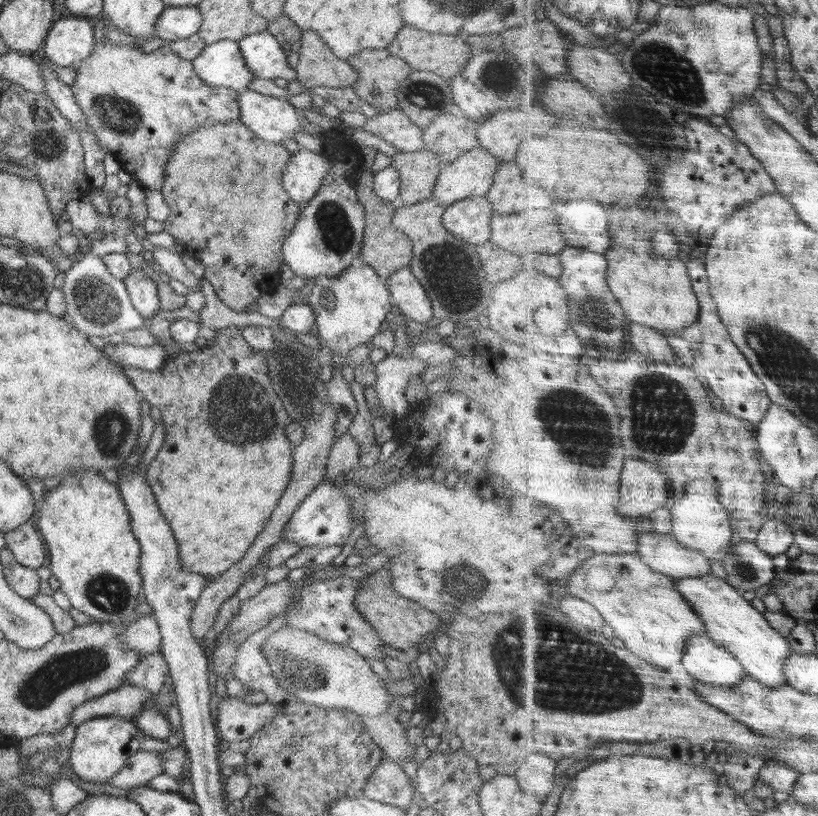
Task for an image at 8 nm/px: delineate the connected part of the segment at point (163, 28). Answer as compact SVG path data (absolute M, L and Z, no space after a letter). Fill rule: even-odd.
M167 7L154 29L156 36L167 43L196 35L202 24L203 19L197 7Z

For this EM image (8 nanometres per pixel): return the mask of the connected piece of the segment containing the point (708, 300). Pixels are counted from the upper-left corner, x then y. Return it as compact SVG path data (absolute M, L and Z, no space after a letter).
M699 256L690 261L688 265L694 290L701 300L702 316L696 324L689 326L681 334L670 334L670 332L665 334L680 359L679 364L692 366L700 376L704 376L708 380L706 385L714 390L712 394L718 394L722 398L720 402L724 402L724 406L730 408L730 412L734 412L739 418L760 424L766 419L773 405L766 384L754 371L746 354L738 348L738 343L732 338L728 325L721 317L718 303L713 297L710 286L705 256Z

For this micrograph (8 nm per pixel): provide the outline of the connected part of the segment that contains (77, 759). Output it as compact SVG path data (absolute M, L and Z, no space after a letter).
M118 716L88 719L76 727L68 762L82 780L97 785L106 783L106 780L120 772L120 768L126 766L130 756L140 750L144 738L144 733L130 719Z

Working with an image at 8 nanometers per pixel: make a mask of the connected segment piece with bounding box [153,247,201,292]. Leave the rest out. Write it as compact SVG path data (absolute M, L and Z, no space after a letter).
M154 247L154 260L159 272L166 272L170 278L179 280L188 288L188 292L195 292L201 288L199 284L199 271L190 270L184 264L185 257L176 251L164 247Z

